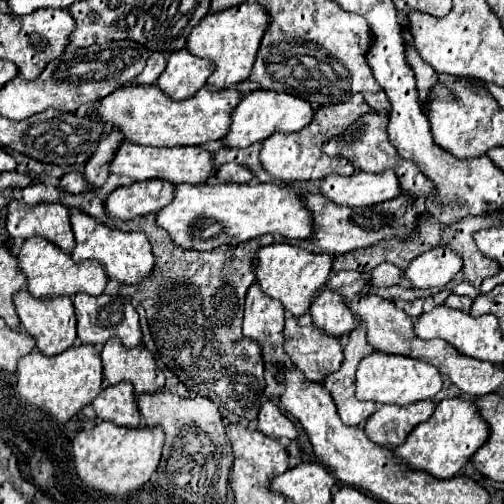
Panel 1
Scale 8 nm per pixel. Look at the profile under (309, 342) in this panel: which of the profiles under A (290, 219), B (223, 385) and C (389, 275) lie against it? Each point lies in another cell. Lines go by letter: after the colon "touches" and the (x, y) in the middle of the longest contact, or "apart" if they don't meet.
A: apart
B: apart
C: apart

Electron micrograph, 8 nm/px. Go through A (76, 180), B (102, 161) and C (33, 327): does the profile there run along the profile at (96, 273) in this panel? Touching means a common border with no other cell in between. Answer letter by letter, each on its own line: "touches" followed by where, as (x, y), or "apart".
A: apart
B: apart
C: touches (47, 296)

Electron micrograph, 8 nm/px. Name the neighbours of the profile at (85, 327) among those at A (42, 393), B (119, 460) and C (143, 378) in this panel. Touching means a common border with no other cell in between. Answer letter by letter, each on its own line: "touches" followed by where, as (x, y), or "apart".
A: touches (86, 343)
B: apart
C: touches (121, 342)

